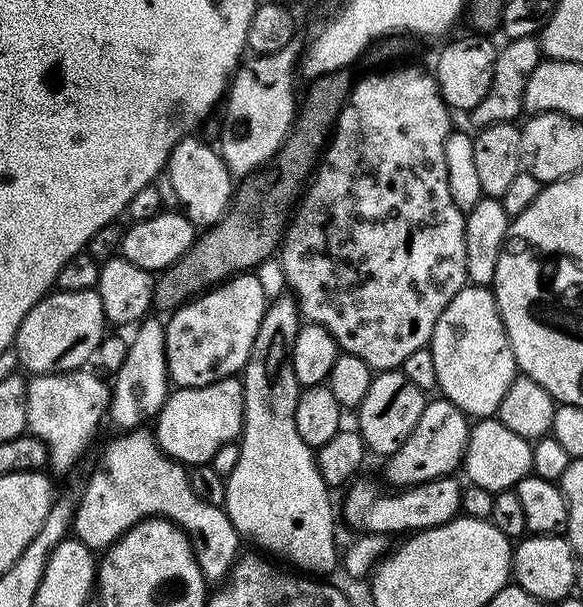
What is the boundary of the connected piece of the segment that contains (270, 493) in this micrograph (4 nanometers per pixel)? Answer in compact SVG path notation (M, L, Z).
M281 293L274 299L269 300L266 305L266 312L260 321L260 329L256 333L256 341L252 345L252 353L248 357L246 366L241 372L240 378L242 380L242 434L238 448L240 449L240 461L236 461L236 469L232 469L232 473L226 479L226 501L224 510L230 516L232 525L238 530L239 536L251 539L254 543L259 543L263 547L263 552L269 553L271 556L279 555L282 559L287 559L291 568L297 569L302 573L309 573L314 577L326 577L334 567L340 563L340 547L334 544L334 511L336 515L336 507L330 504L330 495L332 495L331 488L327 487L326 483L320 477L318 472L318 464L316 462L315 452L304 440L300 437L300 433L296 433L296 401L300 394L300 384L296 373L294 372L294 364L292 356L294 354L294 342L298 336L298 329L300 326L300 312L298 310L298 301L293 294Z

